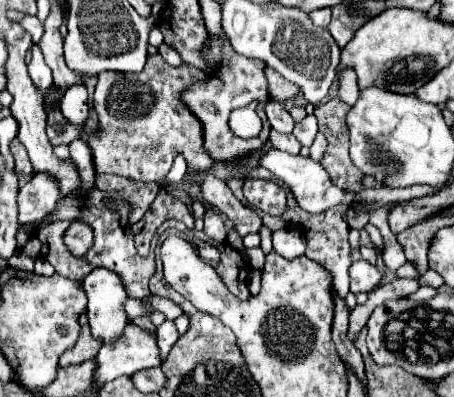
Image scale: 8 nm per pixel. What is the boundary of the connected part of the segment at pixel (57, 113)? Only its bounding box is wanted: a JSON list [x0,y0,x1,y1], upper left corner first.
[47,110,81,146]

